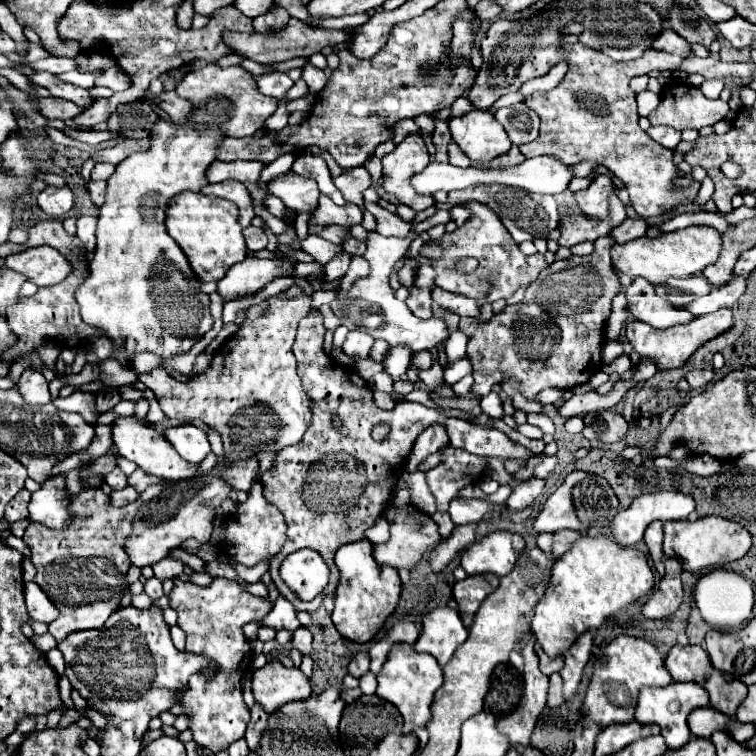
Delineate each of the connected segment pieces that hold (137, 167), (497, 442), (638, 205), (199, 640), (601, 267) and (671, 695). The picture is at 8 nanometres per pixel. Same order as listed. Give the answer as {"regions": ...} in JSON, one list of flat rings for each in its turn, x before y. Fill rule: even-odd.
{"regions":[[[213,97,203,109,195,109,195,113,191,113,189,117,189,123,205,125,205,129,167,123,165,119,159,119,151,129,149,149,141,153,131,153,127,159,123,159,107,181,107,195,103,207,99,209,97,221,97,247,89,263,91,275,77,289,75,299,81,307,83,321,101,327,105,335,113,339,117,347,113,357,123,365,129,365,133,353,139,351,153,351,161,353,163,357,185,353,213,325,213,319,209,315,209,297,199,291,199,279,191,271,187,257,183,255,179,245,171,237,167,237,165,211,171,197,183,191,199,191,203,185,207,185,205,169,217,159,217,149,227,137,221,125,231,119,231,109,231,101,223,97]],[[311,309,307,317,299,321,293,353,297,357,297,373,303,381,303,387,313,399,313,421,303,435,303,441,277,453,275,465,261,475,265,499,281,509,287,523,287,545,283,545,283,551,269,563,271,579,279,593,293,603,295,611,309,613,313,613,321,605,325,595,333,595,335,587,339,585,341,573,333,563,337,549,343,543,365,539,365,531,375,525,375,521,383,515,387,503,391,503,397,483,395,479,401,479,411,445,423,429,439,423,447,429,449,445,455,449,463,449,479,457,493,455,503,459,519,459,525,463,525,449,497,429,483,429,463,419,449,419,439,409,425,407,421,403,405,401,395,405,395,409,391,411,375,407,367,381,363,381,353,367,337,365,331,357,325,355,323,335,323,315,321,311],[333,413,341,415,343,419,343,427,339,431,331,427],[381,423,387,423,391,431,383,441,375,441,371,437,371,431],[293,547,311,547,319,551,331,569,329,585,325,587,323,595,315,597,311,603,301,603,293,593,287,591,287,585,279,577,279,565,283,557,293,551]],[[573,43,567,49,569,71,565,73,563,81,547,93,531,93,529,97,525,97,525,105,541,117,541,129,539,129,539,137,535,141,519,147,521,153,525,157,549,155,549,157,555,157,557,161,563,161,565,165,593,161,597,165,607,167,617,179,621,179,625,183,625,187,629,191,631,205,635,207,639,217,653,217,653,215,659,215,659,213,665,213,665,211,677,207,679,203,693,201,693,197,697,195,699,183,693,181,691,187,685,187,685,189,677,189,673,185,673,179,679,177,679,171,673,165,673,151,655,143,637,125,639,115,637,115,637,105,635,105,635,93,629,87,629,81,635,75,647,75,653,69,675,71,675,69,679,69,681,63,683,63,683,57,675,57,673,53,661,53,661,51,655,51,655,49,647,49,647,53,643,53,643,57,639,57,635,61,619,63,619,61,613,61,611,57,607,57,607,55,587,47,587,45,583,47,581,43]],[[214,578,208,587,185,583,181,579,173,579,173,583,175,587,169,595,169,601,171,607,179,613,177,625,187,633,187,651,203,655,215,665,213,675,191,675,189,689,183,693,181,703,191,719,189,729,193,739,217,753,245,735,249,709,243,703,241,677,247,669,247,657,251,657,251,645,245,641,241,627,267,615,271,611,271,603,243,591,241,585,225,578]],[[601,237,595,241,595,251,585,257,571,255,567,259,551,263,531,287,527,287,521,303,507,305,501,313,495,313,489,321,479,321,475,317,461,317,459,331,469,337,467,357,473,365,475,383,471,387,473,395,485,397,491,393,495,383,501,383,505,377,515,377,521,383,521,393,527,399,535,399,545,387,571,389,575,385,587,383,589,377,601,369,601,347,603,347,603,329,611,313,611,299,619,293,619,279,611,267,611,237]],[[671,683,669,687,643,687,639,693,639,703,635,711,635,719,643,725,659,725,661,735,669,749,681,749,685,743,691,741,691,731,687,727,687,717,691,711,699,707,707,707,709,697,701,685,695,683]]]}

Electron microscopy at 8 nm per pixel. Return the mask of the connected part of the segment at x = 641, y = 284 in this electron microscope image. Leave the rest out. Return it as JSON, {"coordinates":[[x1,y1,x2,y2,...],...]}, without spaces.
{"coordinates":[[635,279,627,289,627,311,637,321,649,323,651,327,659,329,667,329,679,323,689,323,691,319,695,319,685,309,677,309,667,299,655,295,653,285,645,279]]}

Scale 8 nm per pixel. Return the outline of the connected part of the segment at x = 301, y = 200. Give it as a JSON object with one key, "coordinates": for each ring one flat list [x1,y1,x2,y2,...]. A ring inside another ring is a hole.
{"coordinates":[[287,171,267,183,267,189,271,195,279,197,285,207,301,213,301,211,313,211,317,207,319,189,317,183,311,179,305,179,293,171]]}

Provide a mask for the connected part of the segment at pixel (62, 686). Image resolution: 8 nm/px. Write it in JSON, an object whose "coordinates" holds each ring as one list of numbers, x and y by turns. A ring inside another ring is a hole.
{"coordinates":[[62,676,59,680,59,692,60,697,68,709,77,709,70,699,71,691,73,690,67,677]]}

